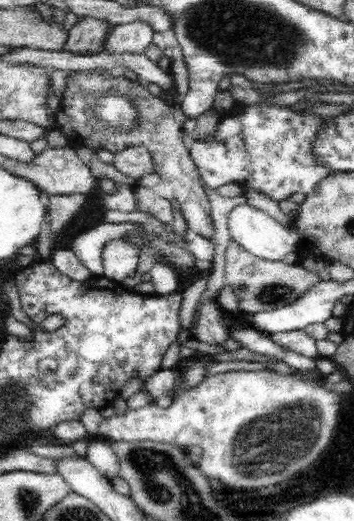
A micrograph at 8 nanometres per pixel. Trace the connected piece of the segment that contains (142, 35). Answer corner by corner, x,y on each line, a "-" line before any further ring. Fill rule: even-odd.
145,22
114,25
106,35
101,52
109,54
140,54
152,42
154,31

